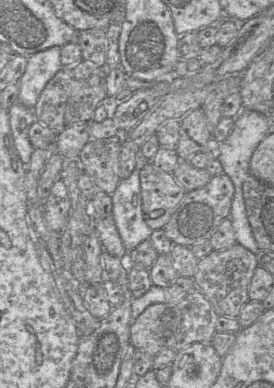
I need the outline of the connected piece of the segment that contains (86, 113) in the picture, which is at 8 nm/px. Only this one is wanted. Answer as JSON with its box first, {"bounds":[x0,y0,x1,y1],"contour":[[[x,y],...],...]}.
{"bounds":[34,60,107,135],"contour":[[[85,60],[62,66],[47,83],[34,107],[36,120],[58,135],[77,123],[92,121],[94,111],[107,96],[106,75],[106,67],[101,68]]]}

